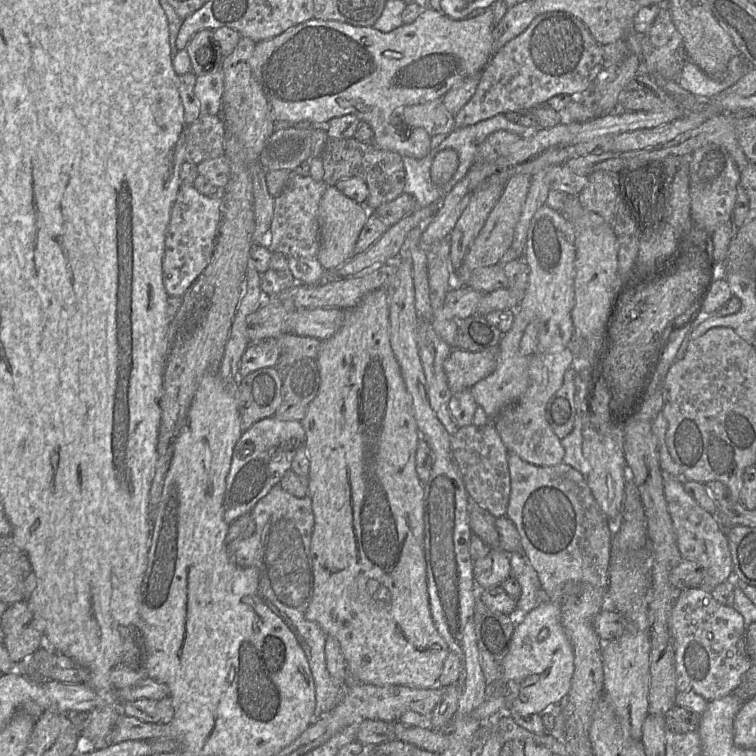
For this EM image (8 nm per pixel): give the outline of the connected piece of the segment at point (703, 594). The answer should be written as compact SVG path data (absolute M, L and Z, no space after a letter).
M687 588L680 590L670 618L674 642L676 689L693 691L707 701L732 694L751 667L743 616L732 607L718 603L710 590Z

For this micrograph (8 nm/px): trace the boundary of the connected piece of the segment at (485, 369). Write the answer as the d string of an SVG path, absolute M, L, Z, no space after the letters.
M498 345L481 352L454 349L444 362L449 389L453 394L470 389L497 367Z

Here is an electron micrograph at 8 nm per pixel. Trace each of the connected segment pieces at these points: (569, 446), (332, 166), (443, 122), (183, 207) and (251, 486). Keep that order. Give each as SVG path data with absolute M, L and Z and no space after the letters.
M578 374L576 377L576 393L574 396L574 401L576 404L575 425L571 433L561 440L561 444L565 451L562 463L569 465L580 472L585 477L585 479L591 471L590 464L584 457L582 451L582 430L586 421L583 403L586 385L587 384L583 382L583 380L580 378L580 375Z
M329 137L320 157L323 167L323 181L327 186L334 186L339 180L351 177L358 177L366 182L369 195L364 206L369 212L374 212L404 192L403 157L399 153L376 147L372 141L359 142L354 138Z
M442 98L426 103L398 107L392 119L397 117L409 124L421 126L430 136L450 133L454 129L454 116L445 107Z
M193 185L180 187L170 215L162 263L164 287L169 297L183 297L207 267L221 219L221 192L218 197L209 197L198 192Z
M274 416L261 419L242 432L234 447L226 477L223 502L226 523L230 525L238 517L251 513L256 503L279 484L304 441L305 431L301 421L282 421Z

